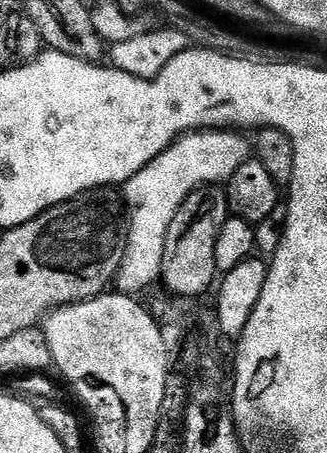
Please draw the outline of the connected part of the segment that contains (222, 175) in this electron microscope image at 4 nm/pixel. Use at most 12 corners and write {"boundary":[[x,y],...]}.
{"boundary":[[233,129],[191,131],[123,184],[115,287],[160,280],[167,229],[202,184],[251,157]]}

